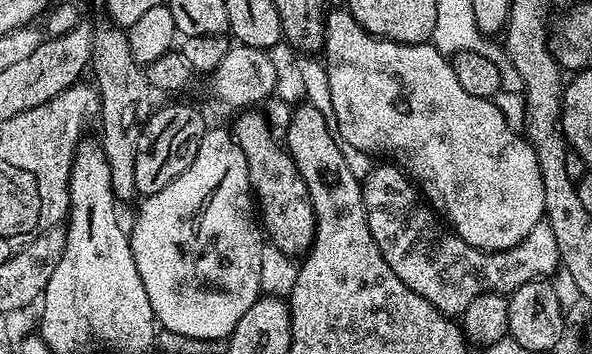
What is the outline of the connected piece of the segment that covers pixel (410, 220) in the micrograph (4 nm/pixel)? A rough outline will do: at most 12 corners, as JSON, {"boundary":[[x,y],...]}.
{"boundary":[[388,161],[366,217],[402,285],[449,317],[561,266],[541,221],[505,251],[445,226]]}

